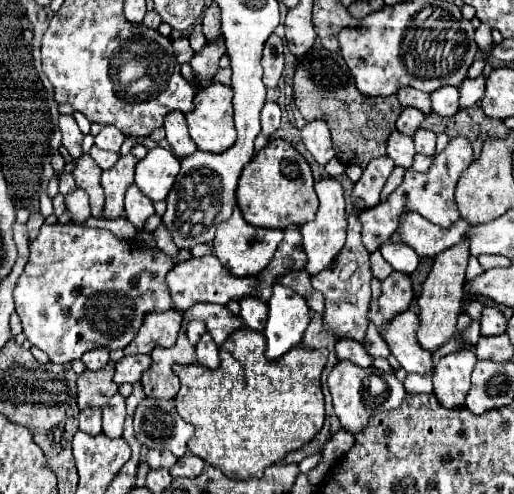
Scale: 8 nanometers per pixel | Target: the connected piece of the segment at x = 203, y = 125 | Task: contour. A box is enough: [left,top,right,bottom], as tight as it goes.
[186,82,236,152]

